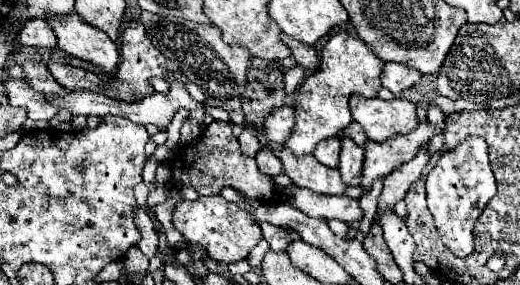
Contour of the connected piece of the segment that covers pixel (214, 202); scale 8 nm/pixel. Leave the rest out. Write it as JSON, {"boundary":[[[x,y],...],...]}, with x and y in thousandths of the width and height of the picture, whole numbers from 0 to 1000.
{"boundary":[[[385,688],[377,702],[354,702],[338,716],[333,789],[362,835],[369,863],[388,863],[404,905],[435,926],[473,905],[481,877],[504,842],[500,793],[481,779],[481,751],[427,688]]]}

